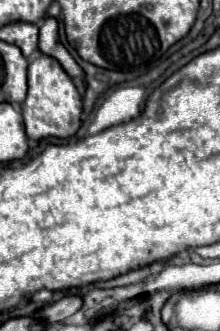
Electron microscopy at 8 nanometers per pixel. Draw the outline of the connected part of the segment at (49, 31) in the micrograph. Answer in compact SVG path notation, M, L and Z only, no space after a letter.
M50 16L44 18L44 22L42 22L42 26L40 26L38 48L40 48L44 54L56 58L72 78L82 78L82 80L84 80L82 68L76 64L76 60L70 56L70 52L68 52L68 50L60 44L60 40L58 40L58 22L56 22L56 18L50 18Z

